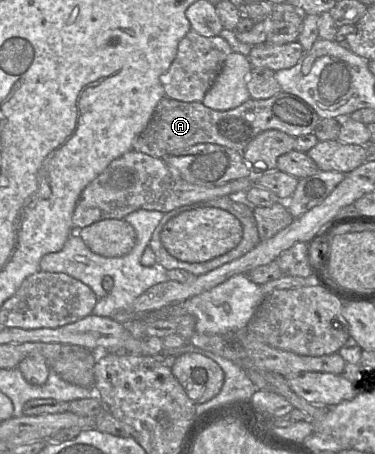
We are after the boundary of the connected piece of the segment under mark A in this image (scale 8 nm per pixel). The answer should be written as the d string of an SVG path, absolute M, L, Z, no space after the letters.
M283 91L267 99L250 98L240 106L226 111L211 109L202 102L183 102L164 96L158 102L145 129L134 139L132 149L155 158L163 158L179 149L212 143L242 153L265 130L276 129L298 137L312 134L319 120L319 115L310 104Z

